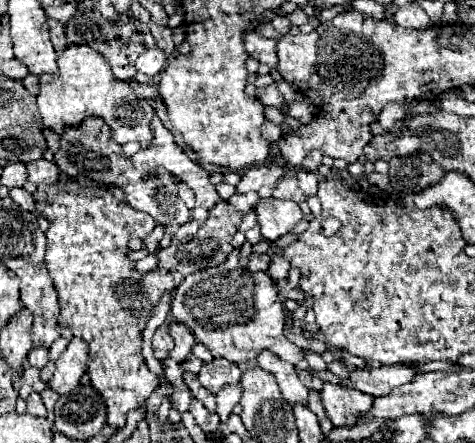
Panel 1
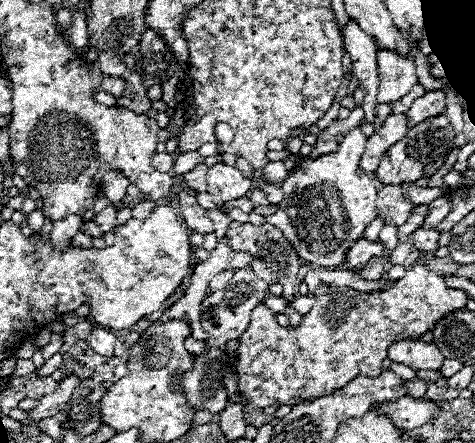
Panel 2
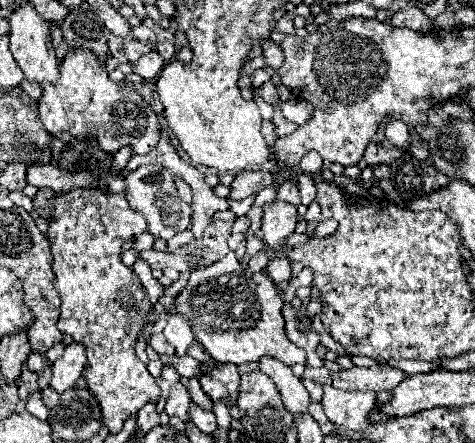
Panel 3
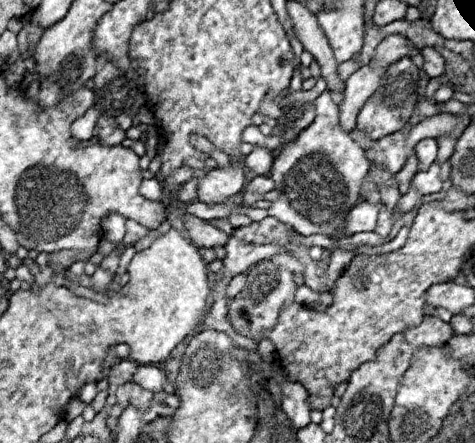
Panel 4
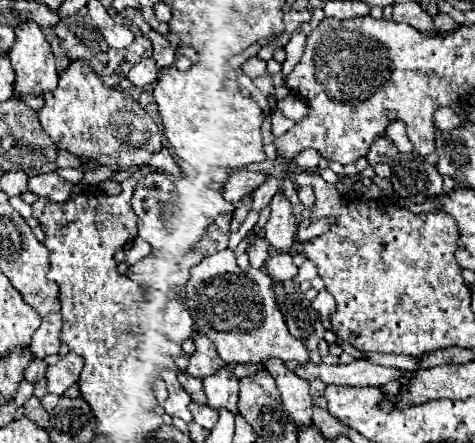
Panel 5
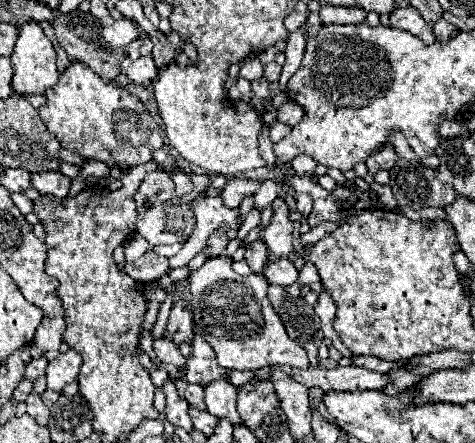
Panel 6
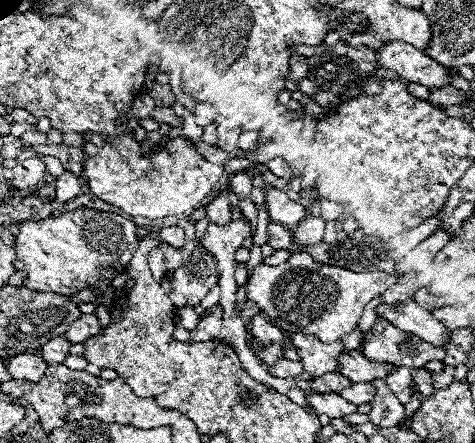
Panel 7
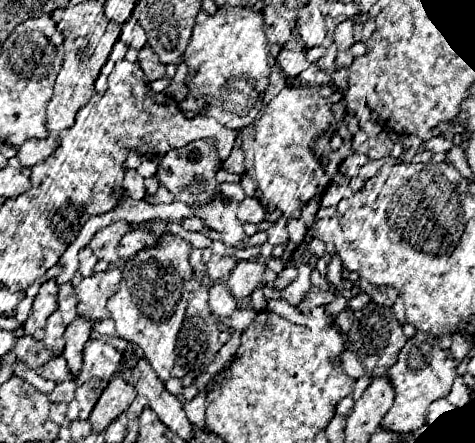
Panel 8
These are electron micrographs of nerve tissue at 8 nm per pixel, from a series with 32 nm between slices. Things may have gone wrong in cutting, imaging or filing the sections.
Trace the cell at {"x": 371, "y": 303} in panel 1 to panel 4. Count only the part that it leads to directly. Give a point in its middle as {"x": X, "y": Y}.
{"x": 214, "y": 54}

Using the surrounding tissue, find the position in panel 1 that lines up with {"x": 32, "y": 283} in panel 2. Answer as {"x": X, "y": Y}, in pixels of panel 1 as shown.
{"x": 222, "y": 7}

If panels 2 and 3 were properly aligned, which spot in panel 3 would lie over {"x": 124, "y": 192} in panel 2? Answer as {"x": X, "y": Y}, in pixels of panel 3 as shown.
{"x": 291, "y": 117}

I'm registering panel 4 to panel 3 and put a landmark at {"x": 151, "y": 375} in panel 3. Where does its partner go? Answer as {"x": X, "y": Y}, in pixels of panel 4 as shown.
{"x": 414, "y": 220}

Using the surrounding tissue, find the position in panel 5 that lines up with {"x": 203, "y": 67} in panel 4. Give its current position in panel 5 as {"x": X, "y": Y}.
{"x": 389, "y": 264}

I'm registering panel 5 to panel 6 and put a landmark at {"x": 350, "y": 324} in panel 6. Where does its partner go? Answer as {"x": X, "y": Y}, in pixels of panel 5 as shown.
{"x": 351, "y": 319}

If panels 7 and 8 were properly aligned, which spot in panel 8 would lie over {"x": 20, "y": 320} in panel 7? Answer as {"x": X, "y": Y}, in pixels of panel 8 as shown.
{"x": 167, "y": 1}

